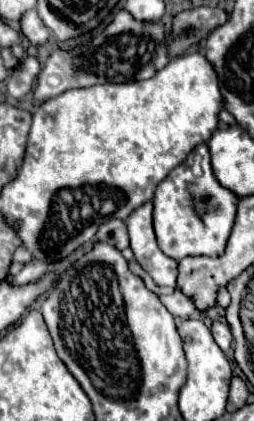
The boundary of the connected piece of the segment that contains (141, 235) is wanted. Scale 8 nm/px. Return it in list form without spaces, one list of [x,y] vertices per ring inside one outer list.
[[[146,202],[132,212],[126,220],[126,228],[136,262],[152,276],[156,286],[176,288],[178,262],[158,248],[156,234],[152,230],[152,202]]]

